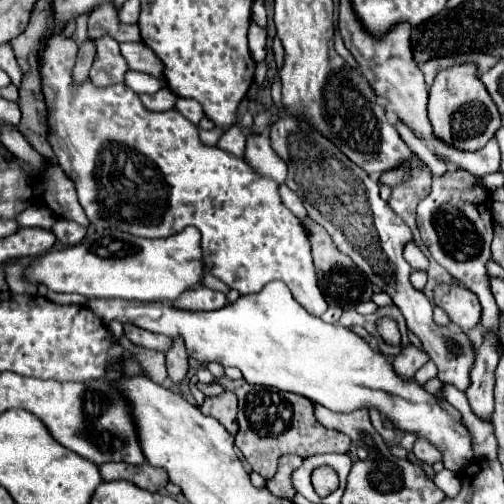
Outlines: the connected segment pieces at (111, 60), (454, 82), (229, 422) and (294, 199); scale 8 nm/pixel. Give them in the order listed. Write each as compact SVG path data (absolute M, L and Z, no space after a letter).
M95 39L95 61L89 71L89 79L93 85L109 87L123 81L127 71L127 63L119 51L119 43L115 39Z
M473 63L445 69L435 77L429 91L429 121L439 141L461 151L479 151L495 135L501 127L501 117L485 85L477 79L477 67Z
M221 393L217 397L207 397L205 403L199 407L205 415L211 415L215 417L231 435L237 433L237 421L235 421L235 415L237 415L237 397L235 393Z
M281 185L281 187L279 187L279 195L281 195L283 205L285 205L289 211L293 211L301 221L307 217L307 211L305 211L305 207L301 205L301 199L299 199L291 189L287 189L285 185Z

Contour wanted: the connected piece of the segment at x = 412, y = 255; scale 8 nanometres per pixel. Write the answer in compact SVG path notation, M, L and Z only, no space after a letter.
M407 243L403 255L405 255L405 261L411 265L413 271L427 271L429 259L419 251L419 247L415 243Z

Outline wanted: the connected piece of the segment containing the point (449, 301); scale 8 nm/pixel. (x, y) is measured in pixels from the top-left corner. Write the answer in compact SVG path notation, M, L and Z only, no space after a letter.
M439 283L433 289L435 305L441 307L453 323L457 323L465 333L475 329L481 321L481 305L477 295L461 283Z

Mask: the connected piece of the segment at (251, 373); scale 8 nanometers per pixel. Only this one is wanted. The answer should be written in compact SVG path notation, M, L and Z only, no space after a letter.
M281 281L267 283L259 293L253 295L241 295L235 303L227 303L223 309L217 311L183 311L169 303L137 303L137 301L125 301L125 299L89 299L85 303L87 309L93 309L109 325L109 321L121 321L131 323L139 329L151 331L151 333L163 333L167 337L181 337L185 343L185 351L189 357L197 359L199 363L211 363L217 361L223 367L237 367L245 381L253 385L269 385L277 387L281 391L291 391L297 395L303 395L315 403L321 403L323 407L337 411L337 413L349 413L353 409L369 409L377 407L383 417L387 417L395 427L403 431L411 431L417 437L429 439L439 451L443 453L443 465L451 471L463 471L469 459L473 459L471 451L471 435L463 427L459 411L449 405L447 401L439 401L435 395L427 393L415 379L401 379L393 367L387 363L387 359L371 349L359 335L349 331L347 327L341 327L337 323L325 323L319 317L309 315L291 295L289 287Z

